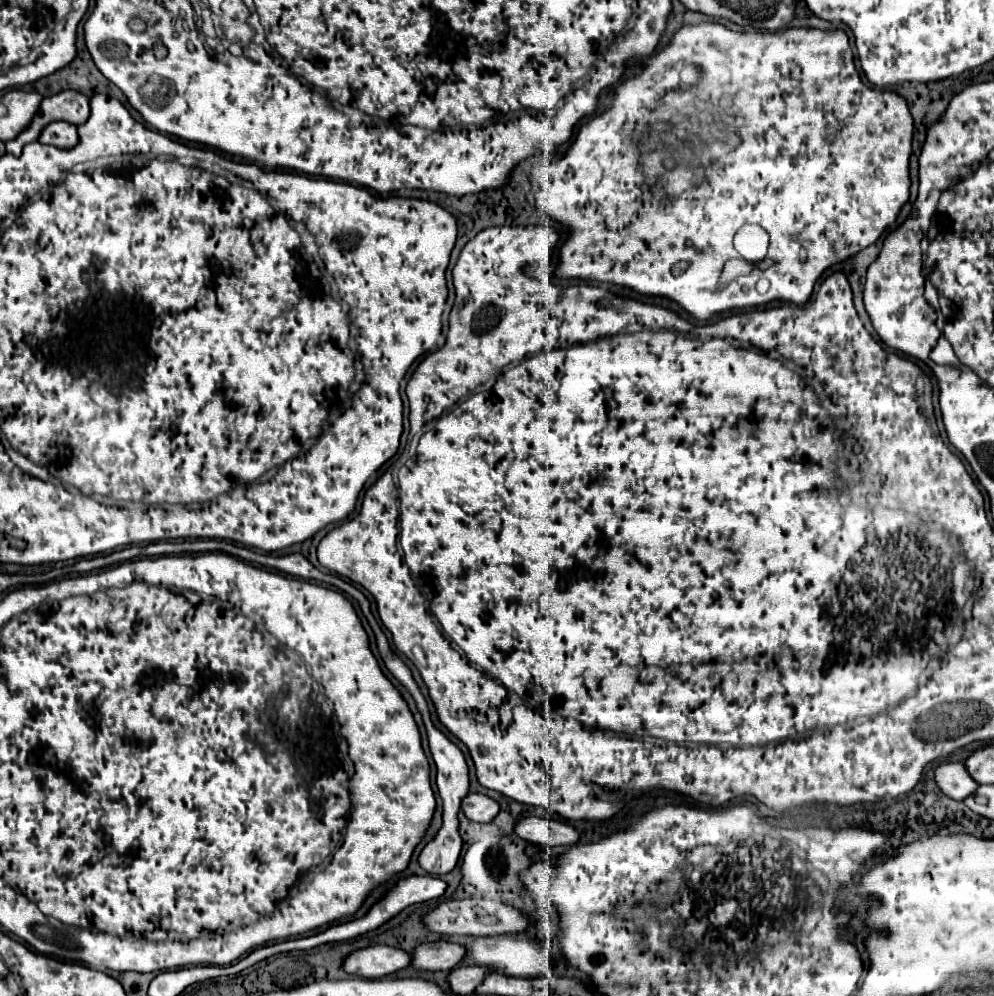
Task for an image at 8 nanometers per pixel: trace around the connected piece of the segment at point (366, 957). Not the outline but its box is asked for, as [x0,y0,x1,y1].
[344,945,412,979]

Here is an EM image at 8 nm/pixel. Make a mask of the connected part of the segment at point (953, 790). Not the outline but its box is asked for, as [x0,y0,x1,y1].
[936,763,978,801]

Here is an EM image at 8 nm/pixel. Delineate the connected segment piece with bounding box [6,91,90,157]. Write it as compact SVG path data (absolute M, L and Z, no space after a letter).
M60 91L56 95L50 95L40 103L36 119L32 119L28 129L24 129L16 139L6 143L6 151L18 157L22 153L22 147L34 143L48 123L66 121L78 127L86 123L88 115L90 115L90 99L86 95L78 91Z

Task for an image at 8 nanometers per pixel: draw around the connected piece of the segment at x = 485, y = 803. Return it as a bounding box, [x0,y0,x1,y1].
[462,793,500,823]

